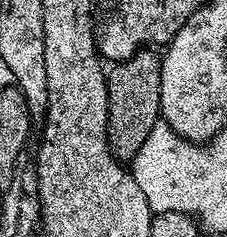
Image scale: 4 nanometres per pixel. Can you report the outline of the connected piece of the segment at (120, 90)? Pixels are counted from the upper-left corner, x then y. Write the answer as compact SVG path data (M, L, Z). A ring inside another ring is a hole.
M141 49L132 55L129 59L123 59L121 63L115 64L107 72L106 78L108 81L108 143L112 147L112 151L116 155L117 159L121 161L131 161L131 159L136 156L138 149L140 148L140 142L149 135L152 128L156 126L160 116L160 90L162 89L162 73L160 72L160 61L161 56L159 54L155 55L155 50L152 49Z

